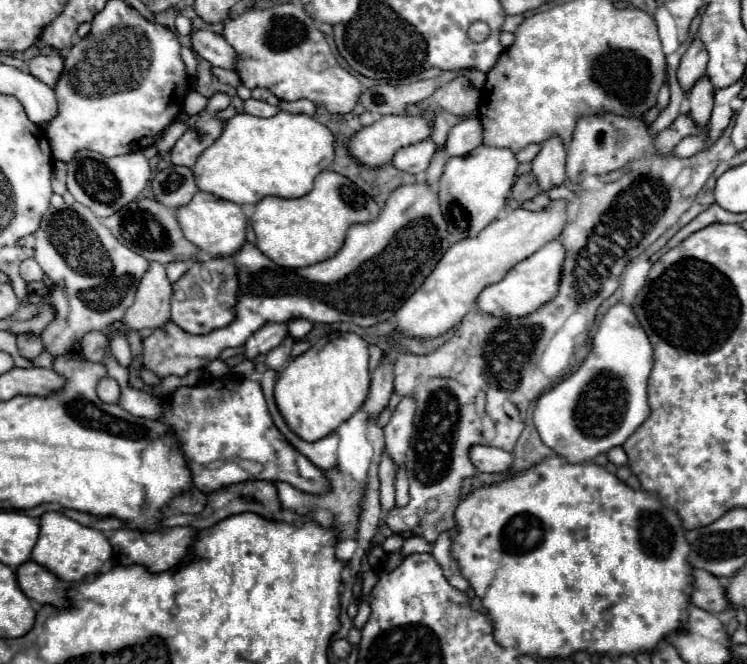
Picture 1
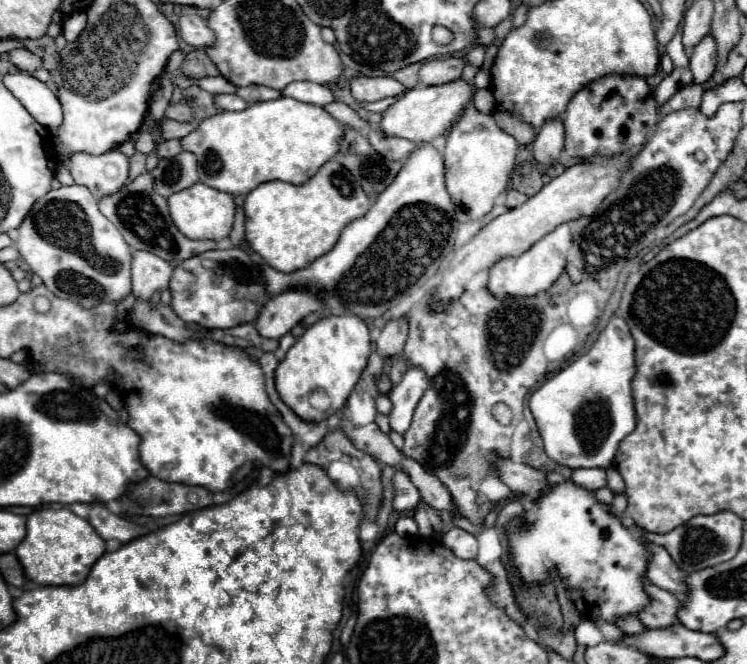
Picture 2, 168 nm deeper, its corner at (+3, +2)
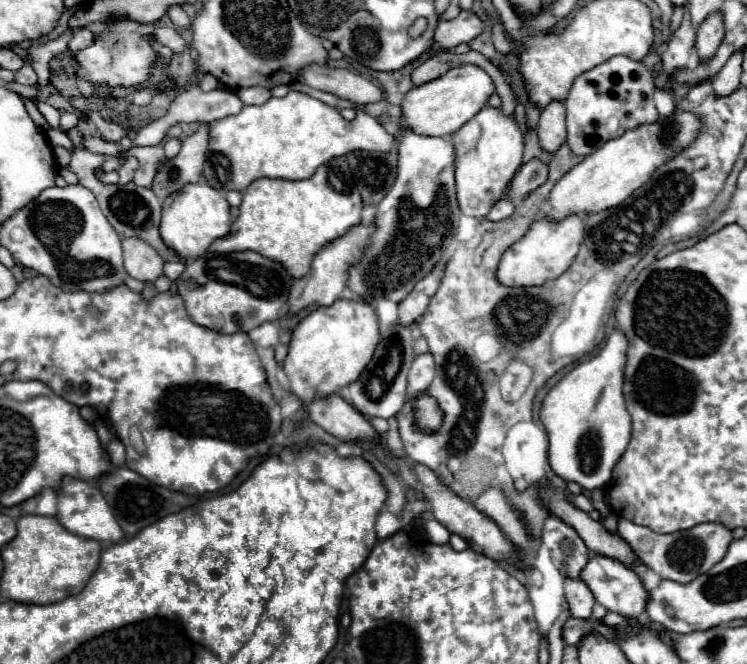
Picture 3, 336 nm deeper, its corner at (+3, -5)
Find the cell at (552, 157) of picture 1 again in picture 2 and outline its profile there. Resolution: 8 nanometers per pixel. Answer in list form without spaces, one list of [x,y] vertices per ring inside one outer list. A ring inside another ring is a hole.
[[[547,119],[543,127],[539,129],[535,141],[533,141],[533,157],[541,165],[553,165],[557,163],[555,157],[561,155],[563,151],[563,121],[561,119]]]

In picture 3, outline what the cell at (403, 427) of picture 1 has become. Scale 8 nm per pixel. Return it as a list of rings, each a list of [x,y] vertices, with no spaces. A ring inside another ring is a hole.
[[[429,352],[417,356],[407,376],[407,398],[411,400],[411,398],[417,398],[421,392],[427,392],[433,378],[435,378],[433,356]]]

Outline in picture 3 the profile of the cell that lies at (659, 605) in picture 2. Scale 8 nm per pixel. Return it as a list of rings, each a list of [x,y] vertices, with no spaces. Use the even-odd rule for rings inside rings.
[[[591,552],[589,562],[581,572],[581,580],[591,588],[595,600],[599,604],[603,604],[607,610],[613,610],[613,612],[627,616],[627,618],[633,618],[633,620],[637,620],[645,614],[645,606],[649,602],[649,592],[647,592],[643,580],[633,570],[625,568],[623,564]]]

